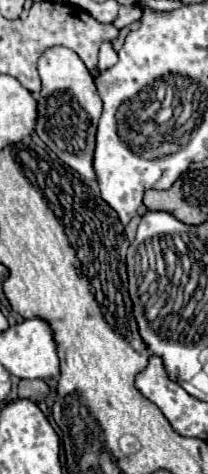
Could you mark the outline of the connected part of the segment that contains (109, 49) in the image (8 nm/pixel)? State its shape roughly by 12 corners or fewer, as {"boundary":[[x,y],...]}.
{"boundary":[[103,43],[99,51],[99,71],[117,63],[117,51],[111,43]]}

